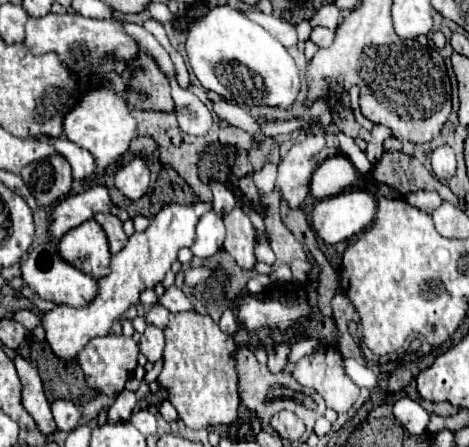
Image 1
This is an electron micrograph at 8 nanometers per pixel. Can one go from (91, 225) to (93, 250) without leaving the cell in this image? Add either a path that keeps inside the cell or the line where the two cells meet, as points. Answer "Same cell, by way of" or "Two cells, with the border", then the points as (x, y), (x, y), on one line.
Same cell, by way of (97, 237)

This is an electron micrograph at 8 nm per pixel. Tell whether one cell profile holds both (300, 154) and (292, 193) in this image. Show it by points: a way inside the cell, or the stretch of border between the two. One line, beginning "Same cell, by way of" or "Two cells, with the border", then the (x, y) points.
Same cell, by way of (287, 176)

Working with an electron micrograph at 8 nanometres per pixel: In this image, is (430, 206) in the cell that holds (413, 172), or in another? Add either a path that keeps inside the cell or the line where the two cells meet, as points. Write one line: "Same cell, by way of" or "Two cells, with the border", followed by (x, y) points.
Two cells, with the border (404, 198), (408, 194), (410, 194), (410, 192), (436, 191), (441, 196), (441, 199), (444, 200)

